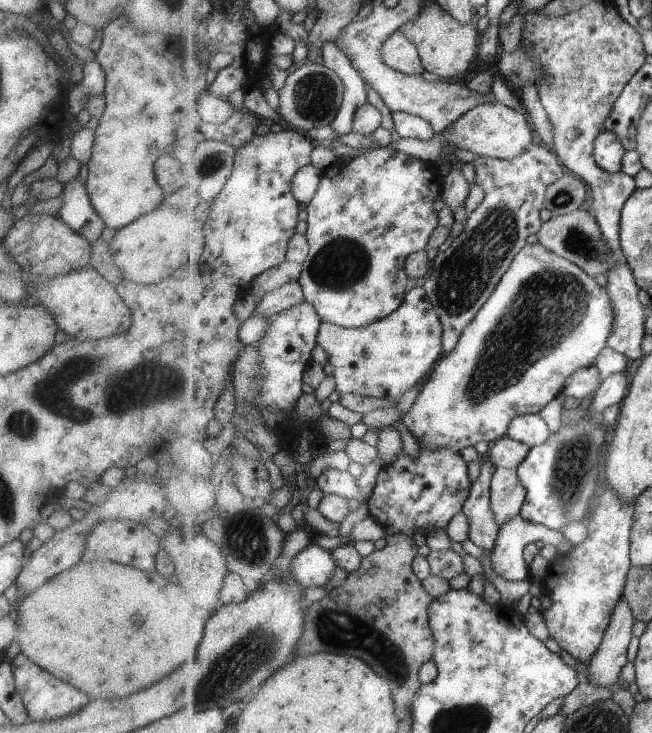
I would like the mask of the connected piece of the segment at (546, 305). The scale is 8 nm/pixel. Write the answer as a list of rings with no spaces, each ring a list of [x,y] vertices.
[[[526,244],[517,256],[513,259],[513,264],[503,275],[501,282],[495,288],[493,296],[487,300],[487,304],[477,314],[475,320],[463,331],[457,348],[449,354],[443,356],[435,370],[429,375],[428,380],[422,385],[415,402],[410,410],[403,416],[402,422],[409,427],[409,430],[418,437],[422,448],[451,448],[453,452],[461,452],[464,448],[474,447],[480,442],[495,443],[496,440],[508,434],[509,424],[516,416],[541,412],[549,402],[553,402],[556,396],[564,392],[565,382],[579,370],[587,366],[595,366],[597,356],[608,344],[609,336],[615,328],[615,306],[613,297],[607,292],[606,286],[597,284],[593,277],[585,272],[580,266],[569,262],[566,258],[559,256],[556,252],[545,248],[544,244]]]

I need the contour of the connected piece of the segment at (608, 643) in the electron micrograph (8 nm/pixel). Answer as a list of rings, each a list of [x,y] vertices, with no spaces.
[[[621,596],[621,600],[613,610],[611,624],[605,632],[600,651],[591,660],[591,664],[587,665],[590,681],[593,684],[611,686],[621,678],[621,670],[628,663],[627,652],[636,621],[627,598]]]

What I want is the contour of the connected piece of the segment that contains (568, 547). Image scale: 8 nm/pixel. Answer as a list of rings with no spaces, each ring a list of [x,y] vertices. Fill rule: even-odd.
[[[521,512],[517,516],[513,516],[513,520],[507,520],[507,524],[499,526],[499,538],[497,538],[497,546],[491,551],[492,569],[501,578],[509,580],[509,582],[519,582],[525,580],[525,578],[532,578],[530,574],[530,566],[524,557],[524,550],[528,544],[546,540],[552,540],[558,543],[558,552],[560,556],[571,554],[575,550],[573,545],[563,534],[555,529],[547,528],[543,524],[537,524],[537,522],[529,522],[521,516]]]

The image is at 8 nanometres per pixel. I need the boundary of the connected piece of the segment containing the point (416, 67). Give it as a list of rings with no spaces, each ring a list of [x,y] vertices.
[[[401,29],[396,30],[383,42],[381,52],[385,64],[399,73],[422,76],[425,72],[417,45],[413,40],[409,40]]]

